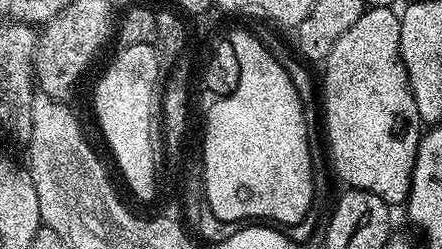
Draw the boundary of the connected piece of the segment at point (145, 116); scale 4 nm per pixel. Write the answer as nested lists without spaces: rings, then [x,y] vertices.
[[[153,44],[127,45],[119,48],[114,62],[106,69],[106,74],[98,81],[94,89],[94,113],[98,116],[98,125],[102,128],[102,137],[126,180],[126,185],[139,197],[146,201],[154,193],[154,172],[160,169],[160,150],[163,148],[163,94],[160,92],[160,57],[154,54]]]

